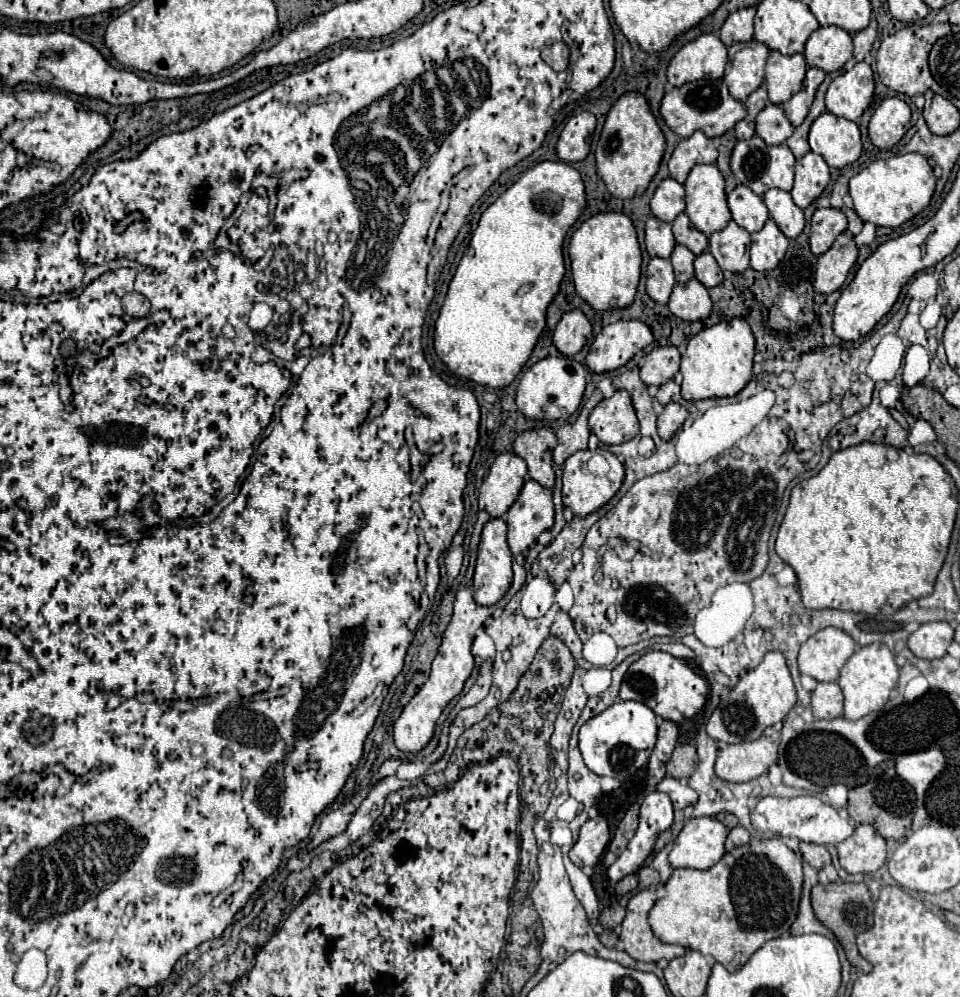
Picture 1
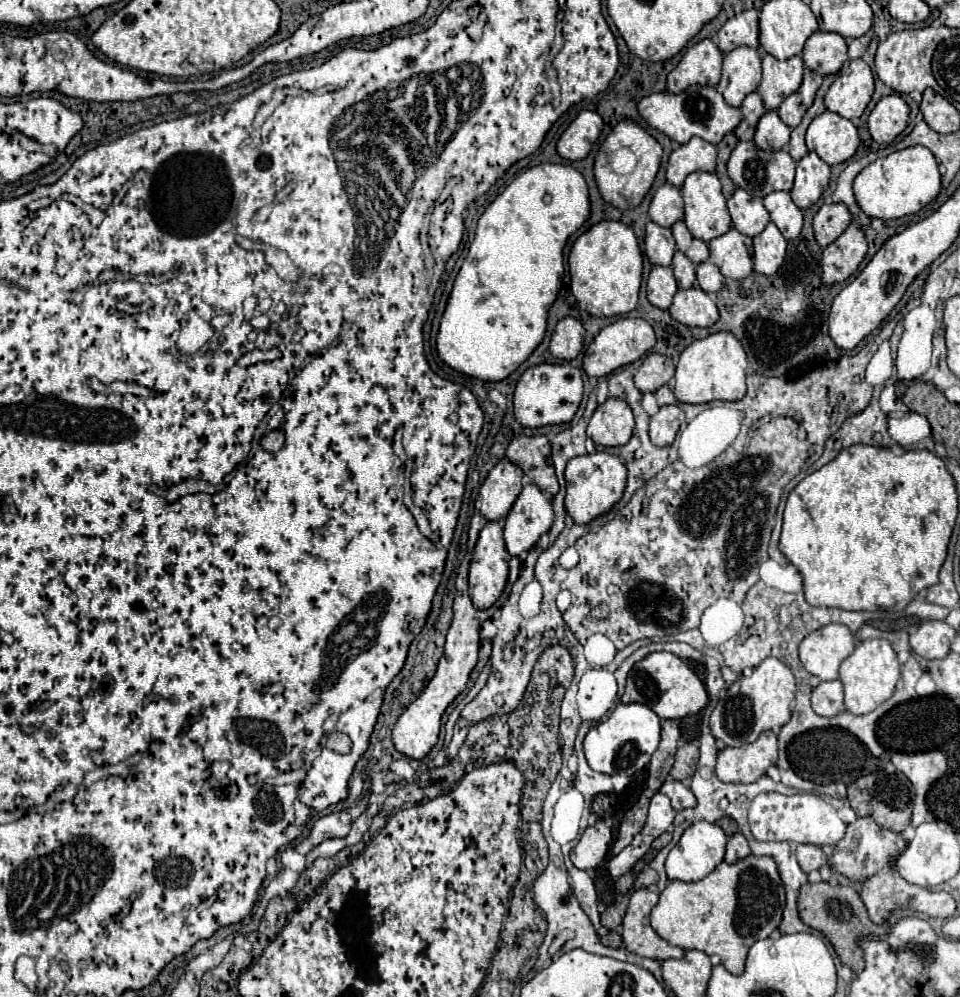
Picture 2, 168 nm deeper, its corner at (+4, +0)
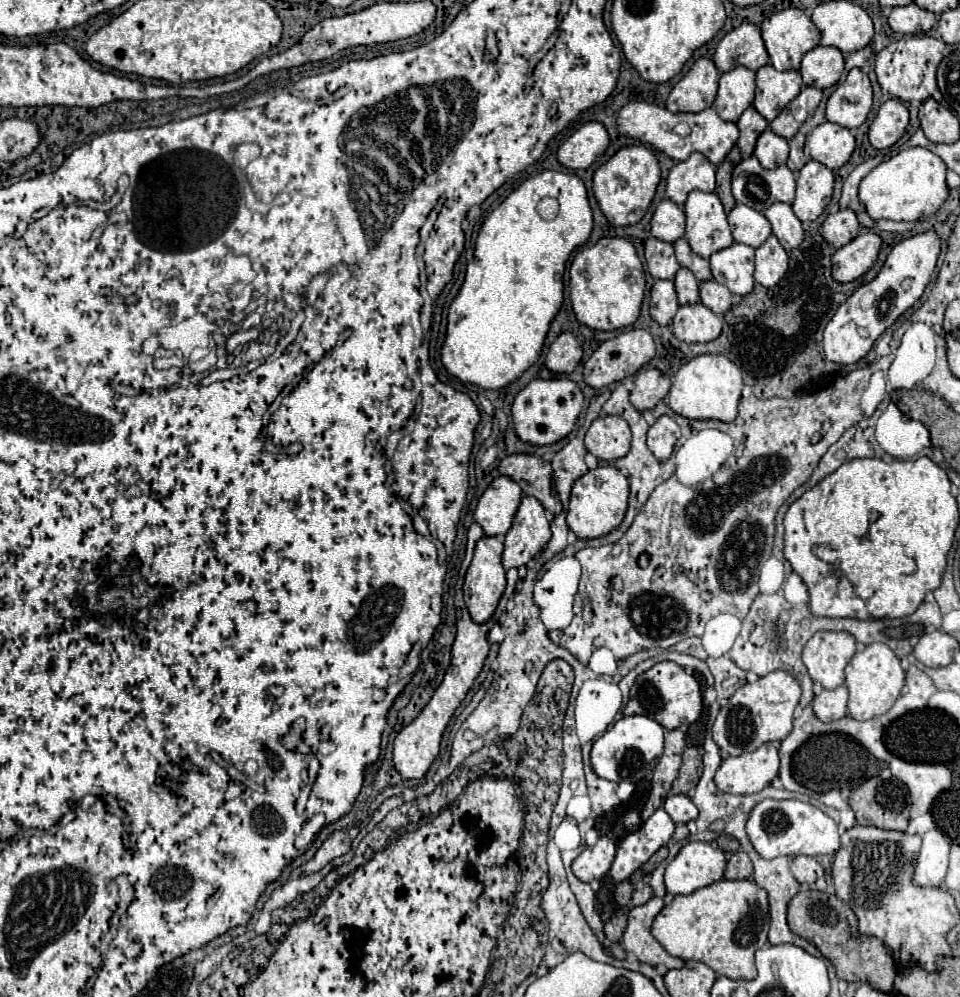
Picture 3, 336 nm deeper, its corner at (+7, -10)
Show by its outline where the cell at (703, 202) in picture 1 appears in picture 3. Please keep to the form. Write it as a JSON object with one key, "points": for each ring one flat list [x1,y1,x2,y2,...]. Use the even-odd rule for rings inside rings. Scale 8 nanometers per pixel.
{"points":[[691,192,685,202,685,216,685,238,691,250,701,258,709,258,713,252,733,244,727,214,715,192]]}

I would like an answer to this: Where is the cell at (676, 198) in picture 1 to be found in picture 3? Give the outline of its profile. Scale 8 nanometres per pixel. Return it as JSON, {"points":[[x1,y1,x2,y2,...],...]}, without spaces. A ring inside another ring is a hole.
{"points":[[669,198,661,200,653,220,651,220,651,234,663,242,675,242,685,234,685,212,681,206,673,204]]}

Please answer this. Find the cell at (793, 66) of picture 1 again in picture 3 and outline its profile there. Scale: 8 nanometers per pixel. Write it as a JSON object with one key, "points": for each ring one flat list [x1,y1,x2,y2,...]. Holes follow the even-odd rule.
{"points":[[763,66,757,70,757,90,755,90,755,110,765,118,773,120,779,112,801,92,799,70,779,72,773,66]]}

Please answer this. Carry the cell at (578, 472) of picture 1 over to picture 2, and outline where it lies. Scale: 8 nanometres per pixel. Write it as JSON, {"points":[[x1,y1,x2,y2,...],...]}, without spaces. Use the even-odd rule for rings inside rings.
{"points":[[600,450,595,451,594,454,572,458,566,466,564,478,566,478,564,506,568,516,576,524,588,524,596,516,606,514,612,508,612,504,616,504,622,498,626,486,626,466,618,460,618,456]]}

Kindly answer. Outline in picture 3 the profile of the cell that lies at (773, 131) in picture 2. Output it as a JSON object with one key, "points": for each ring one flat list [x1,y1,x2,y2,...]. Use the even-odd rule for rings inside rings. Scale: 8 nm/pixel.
{"points":[[765,130,755,146,755,156,761,162,763,168,771,170,777,168,781,164,787,162,789,156,789,142,777,134,773,134,771,130]]}

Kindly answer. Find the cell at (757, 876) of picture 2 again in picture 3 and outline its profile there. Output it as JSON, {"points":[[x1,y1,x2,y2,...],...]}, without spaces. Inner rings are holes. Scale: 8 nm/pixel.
{"points":[[719,880,711,886,699,888,689,896,675,896,671,904,661,910,661,916,653,922,653,936,659,944,681,960,697,960,715,970,717,976,727,976,733,980,753,980,757,976,755,950,765,946,769,930,769,904,765,890,753,880]]}

